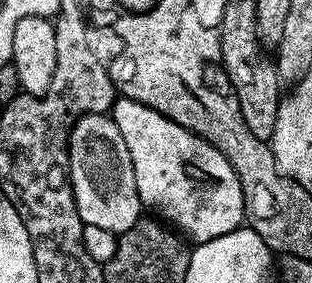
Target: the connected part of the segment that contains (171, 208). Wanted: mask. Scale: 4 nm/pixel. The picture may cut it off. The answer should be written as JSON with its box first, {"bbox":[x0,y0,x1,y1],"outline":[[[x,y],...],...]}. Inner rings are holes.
{"bbox":[110,99,245,242],"outline":[[[117,99],[110,109],[110,115],[118,126],[118,131],[122,133],[126,150],[130,150],[140,202],[145,209],[153,208],[157,212],[155,215],[161,221],[167,222],[185,237],[193,236],[193,241],[196,242],[213,240],[222,234],[230,234],[245,223],[242,186],[239,185],[238,174],[214,145],[208,144],[200,136],[164,117],[158,110],[142,105],[138,101]]]}

